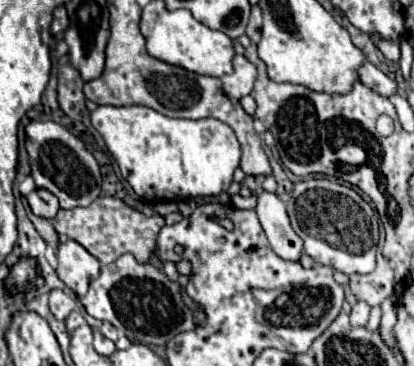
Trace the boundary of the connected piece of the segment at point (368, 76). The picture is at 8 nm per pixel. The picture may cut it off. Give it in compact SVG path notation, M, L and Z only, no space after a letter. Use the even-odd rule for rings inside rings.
M363 61L357 75L363 85L367 85L369 89L373 89L375 93L379 93L383 97L389 97L397 91L397 83L393 79L389 79L383 71L379 71L375 65L371 65L369 61Z

